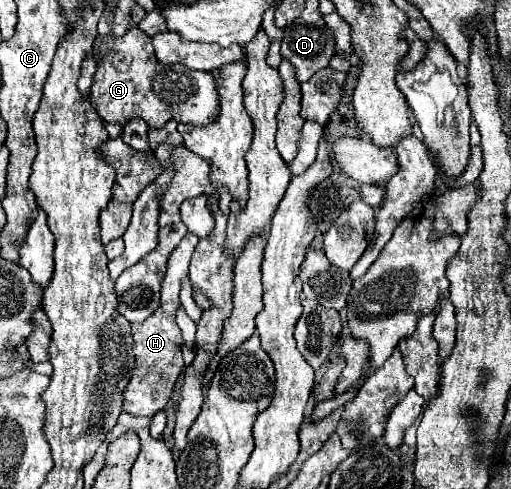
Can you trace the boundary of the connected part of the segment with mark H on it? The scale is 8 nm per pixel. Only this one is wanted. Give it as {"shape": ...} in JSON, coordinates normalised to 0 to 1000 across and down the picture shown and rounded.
{"shape":[[[366,479],[350,503],[339,511],[331,536],[327,536],[327,560],[315,585],[315,626],[303,634],[295,650],[288,650],[276,663],[260,663],[260,720],[264,720],[264,757],[256,761],[252,789],[245,798],[245,818],[241,818],[241,838],[264,851],[299,851],[303,843],[319,838],[323,826],[331,822],[335,798],[342,789],[342,777],[358,753],[358,732],[354,732],[354,708],[358,708],[358,687],[354,675],[342,658],[342,642],[354,630],[350,618],[350,593],[358,569],[366,569],[366,544],[378,524],[378,511],[389,495],[386,479]]]}

